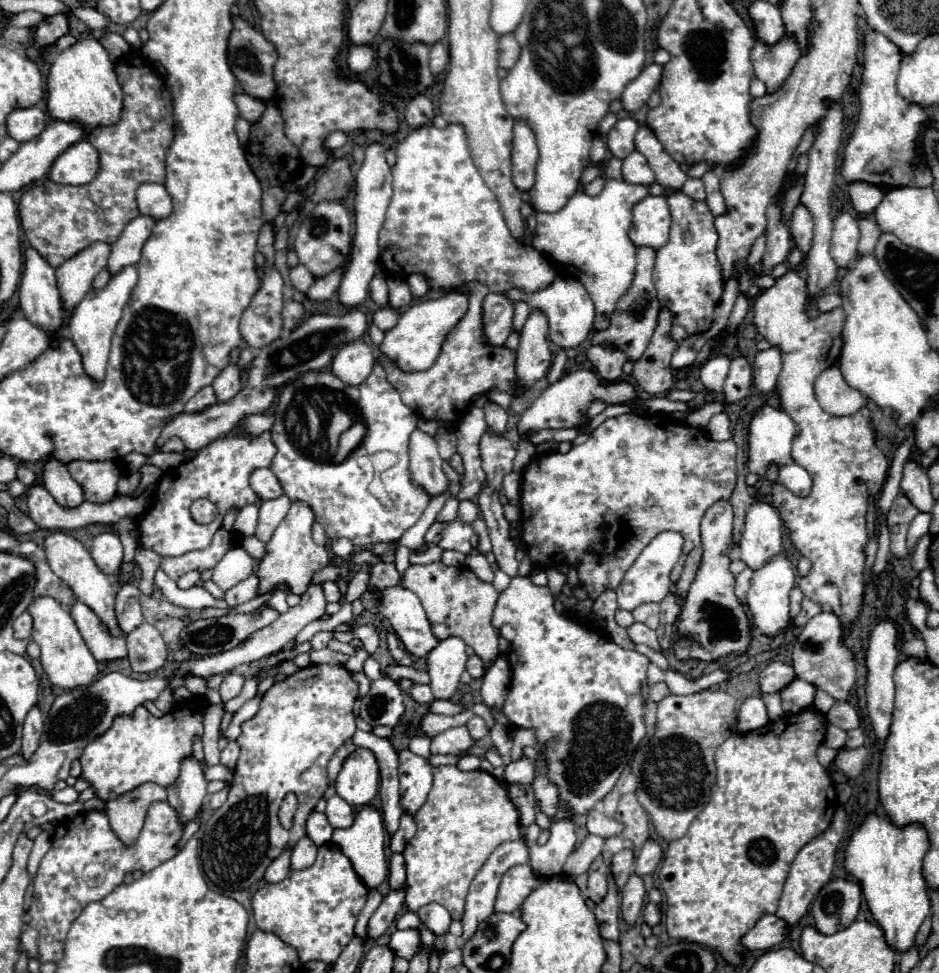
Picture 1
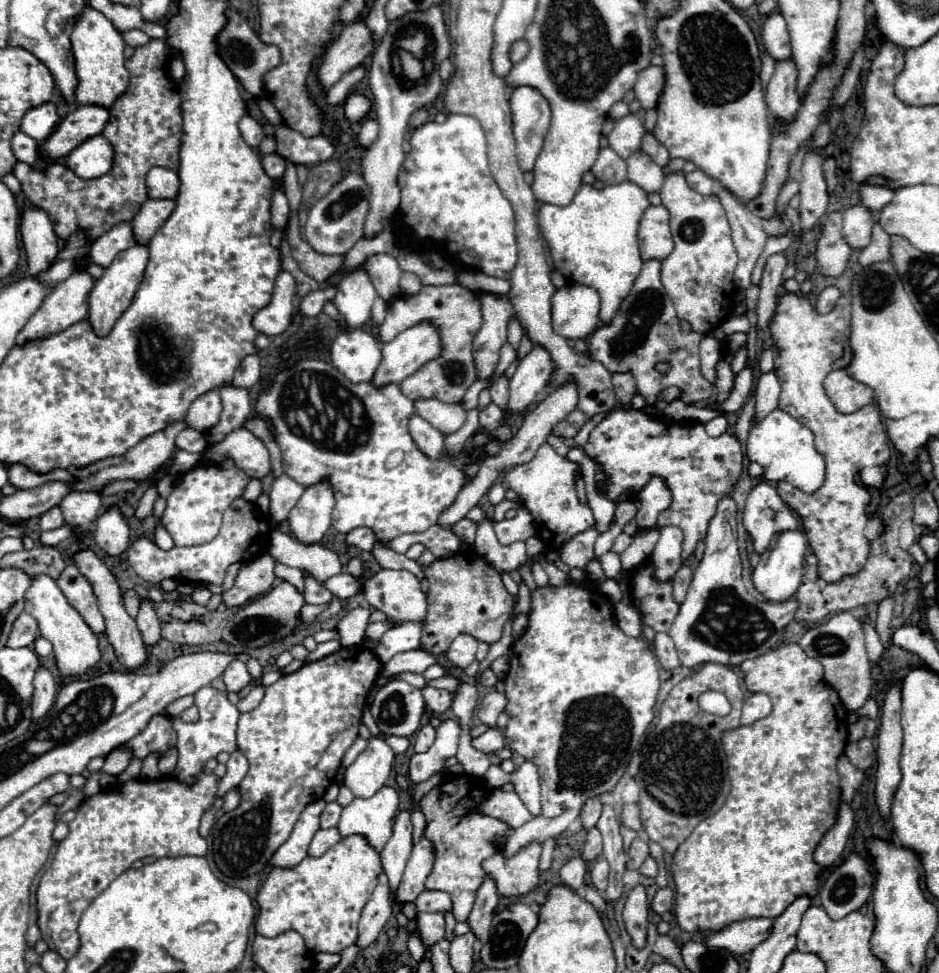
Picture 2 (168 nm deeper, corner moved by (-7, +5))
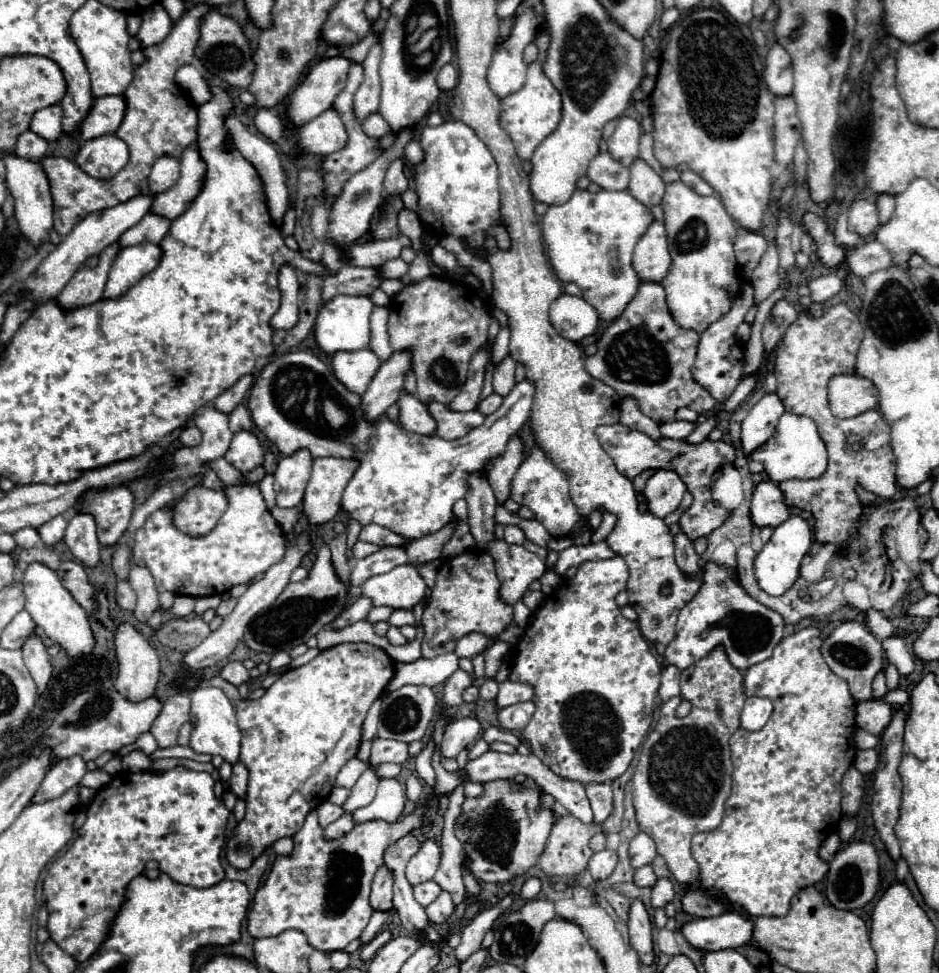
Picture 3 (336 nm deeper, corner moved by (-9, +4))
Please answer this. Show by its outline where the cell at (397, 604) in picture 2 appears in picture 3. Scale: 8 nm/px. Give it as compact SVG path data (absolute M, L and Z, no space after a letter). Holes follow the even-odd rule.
M401 564L391 572L371 576L363 584L363 596L369 596L375 606L391 606L395 610L411 610L425 596L425 582L415 566Z

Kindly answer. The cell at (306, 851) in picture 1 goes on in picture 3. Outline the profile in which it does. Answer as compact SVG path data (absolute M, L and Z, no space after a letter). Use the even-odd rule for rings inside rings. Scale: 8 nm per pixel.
M345 812L339 820L335 820L333 824L329 824L329 826L325 828L325 838L341 838L341 836L347 834L353 826L355 826L355 820L351 820L351 814Z

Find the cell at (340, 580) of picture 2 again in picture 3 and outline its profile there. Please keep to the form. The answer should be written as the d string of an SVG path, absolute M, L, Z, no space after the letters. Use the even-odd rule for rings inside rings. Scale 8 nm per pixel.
M383 546L381 550L373 552L371 556L357 560L353 572L351 572L351 586L361 586L367 578L375 576L375 574L383 574L389 572L391 568L399 566L399 564L407 564L407 554L405 548L393 548L393 546Z

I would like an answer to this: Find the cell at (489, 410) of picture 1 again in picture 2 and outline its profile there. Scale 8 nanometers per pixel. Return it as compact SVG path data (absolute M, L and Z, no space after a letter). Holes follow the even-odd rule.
M499 377L499 379L493 383L493 387L489 389L489 393L491 393L491 399L493 399L493 403L497 403L497 407L505 409L505 407L507 407L507 403L509 403L507 377Z

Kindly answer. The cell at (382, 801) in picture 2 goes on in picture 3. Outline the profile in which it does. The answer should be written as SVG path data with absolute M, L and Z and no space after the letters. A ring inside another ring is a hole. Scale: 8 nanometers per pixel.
M381 780L377 788L377 796L371 804L353 812L355 822L369 822L369 820L385 820L395 822L403 814L405 806L405 788L399 780Z

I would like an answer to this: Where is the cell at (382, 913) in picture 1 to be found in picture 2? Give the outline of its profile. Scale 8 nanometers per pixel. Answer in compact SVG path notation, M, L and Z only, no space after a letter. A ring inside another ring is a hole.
M421 837L421 841L413 847L413 853L407 861L403 879L397 889L397 901L409 903L409 901L417 899L417 895L425 889L425 879L431 873L433 859L435 859L435 855L433 855L431 843L425 837Z

